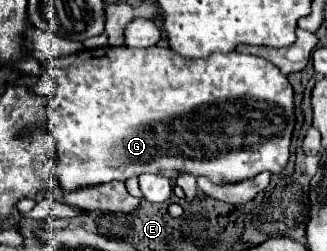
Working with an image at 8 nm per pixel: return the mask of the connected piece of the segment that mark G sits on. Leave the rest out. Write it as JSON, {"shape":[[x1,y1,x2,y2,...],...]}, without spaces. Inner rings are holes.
{"shape":[[106,46,58,56,42,62,44,74,30,88,48,98,44,132,56,140,54,184,74,192,140,174,162,174,176,180,182,172,206,176,214,184,236,184,260,172,278,174,290,160,290,140,296,124,294,90,288,78,260,56,240,52,208,58,182,58,170,48]]}

